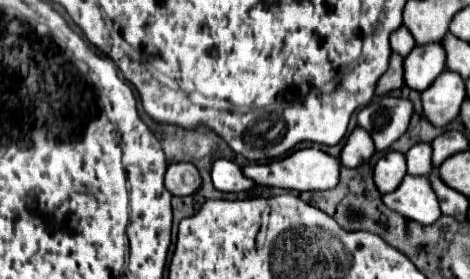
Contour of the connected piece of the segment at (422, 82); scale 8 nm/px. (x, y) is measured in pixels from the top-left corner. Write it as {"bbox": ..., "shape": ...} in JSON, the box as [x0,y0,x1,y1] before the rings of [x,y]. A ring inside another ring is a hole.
{"bbox":[404,43,444,91],"shape":[[[430,43],[428,47],[414,47],[410,55],[404,59],[404,83],[414,91],[424,91],[432,81],[444,71],[444,51],[440,51],[440,43]]]}

